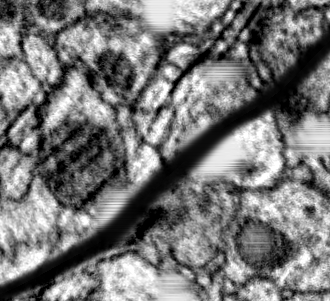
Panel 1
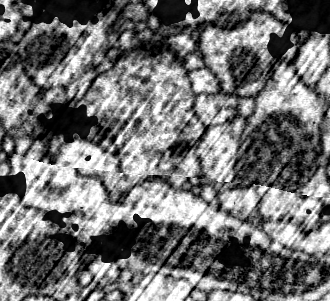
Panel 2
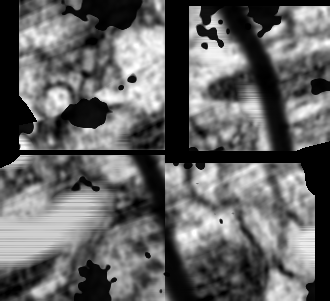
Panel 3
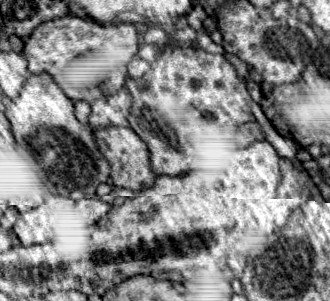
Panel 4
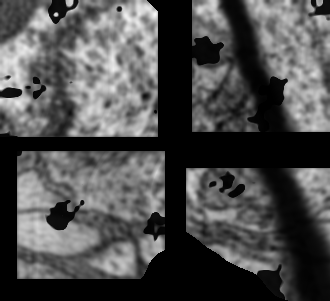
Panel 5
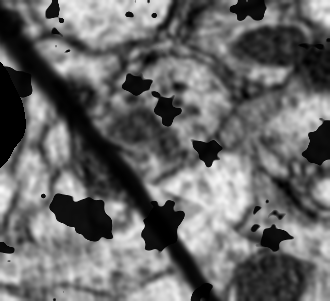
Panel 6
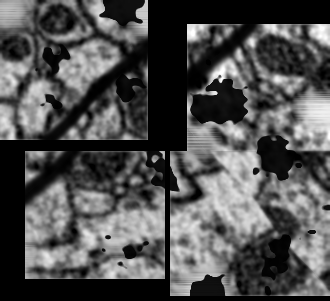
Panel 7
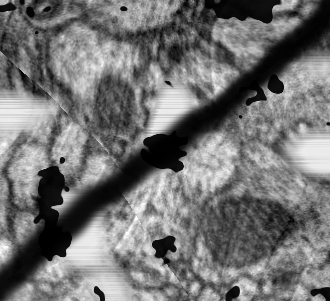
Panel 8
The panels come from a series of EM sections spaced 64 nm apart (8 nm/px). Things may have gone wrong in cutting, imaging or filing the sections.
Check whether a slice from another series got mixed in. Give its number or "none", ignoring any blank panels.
5

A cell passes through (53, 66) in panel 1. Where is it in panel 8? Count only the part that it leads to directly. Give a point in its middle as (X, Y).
(70, 143)

